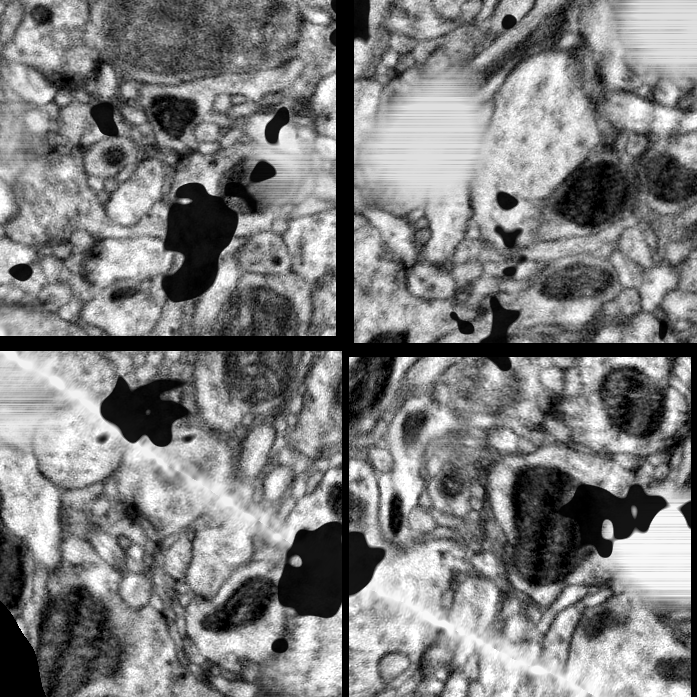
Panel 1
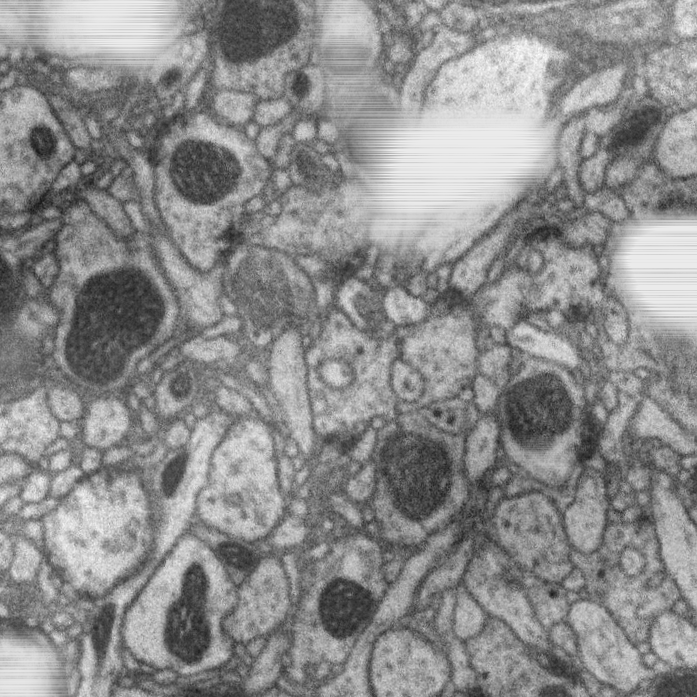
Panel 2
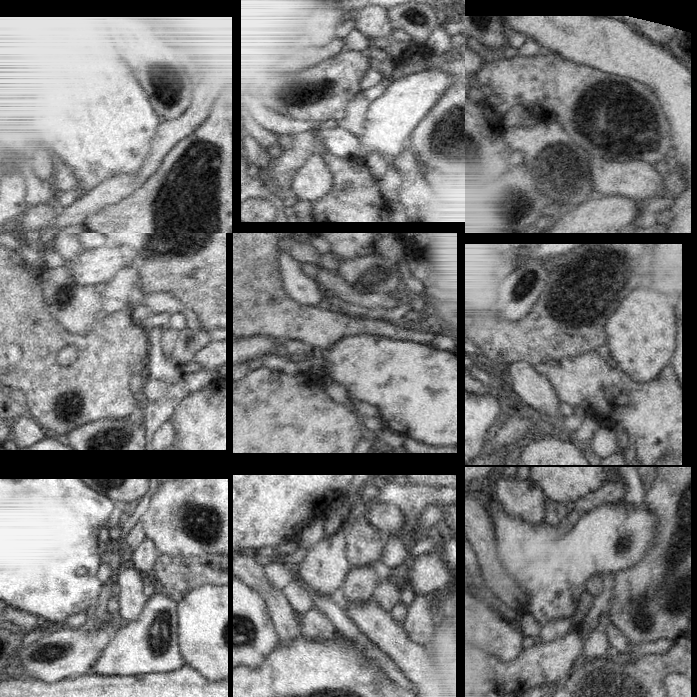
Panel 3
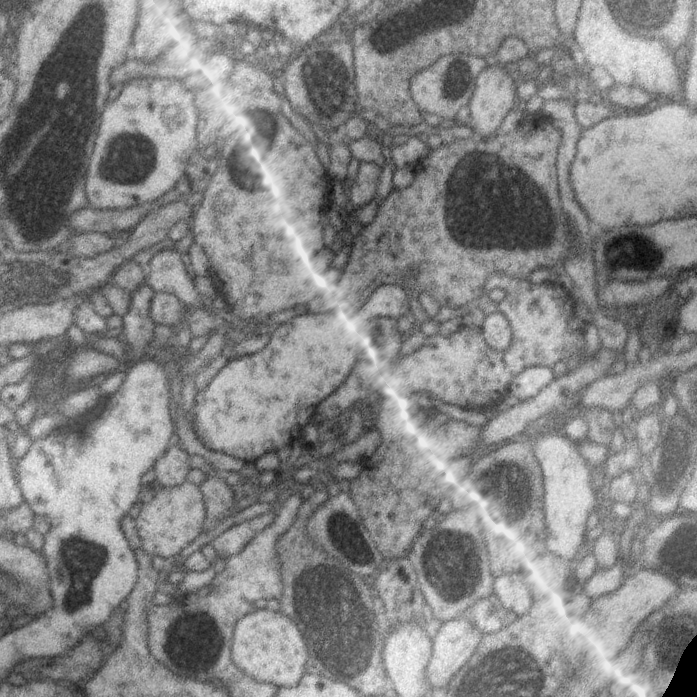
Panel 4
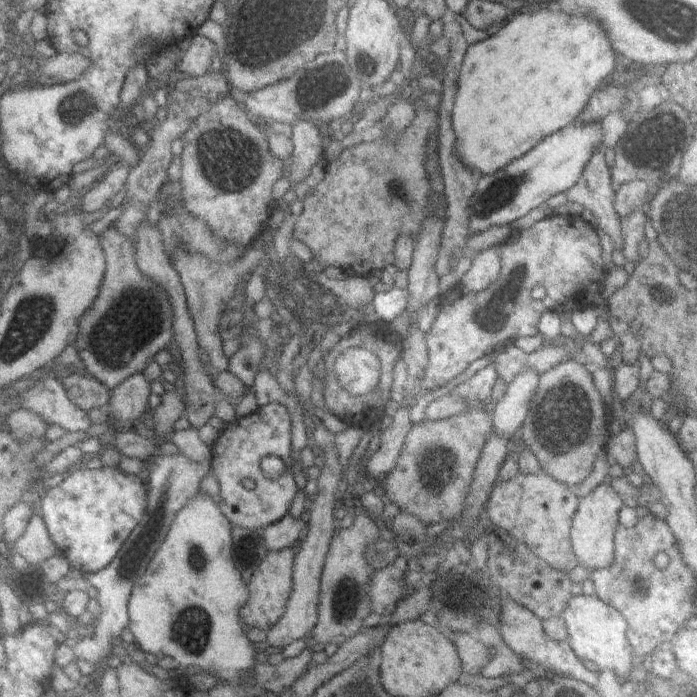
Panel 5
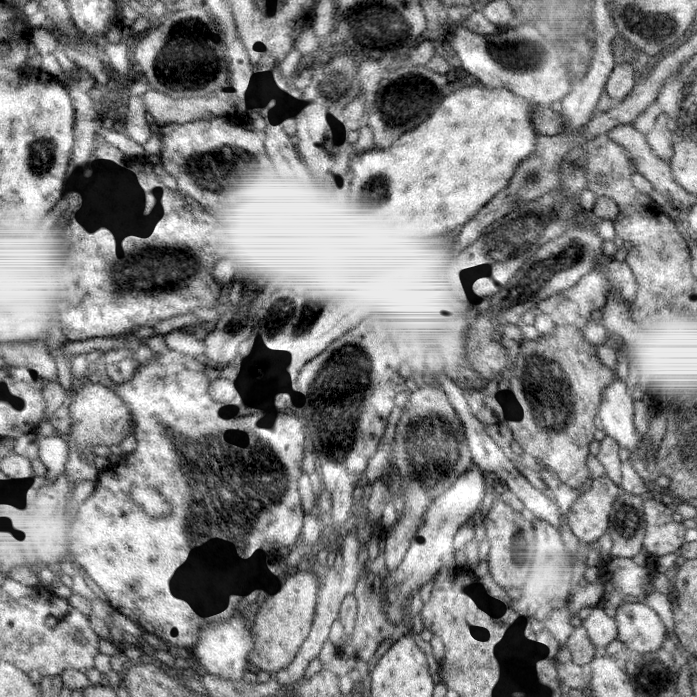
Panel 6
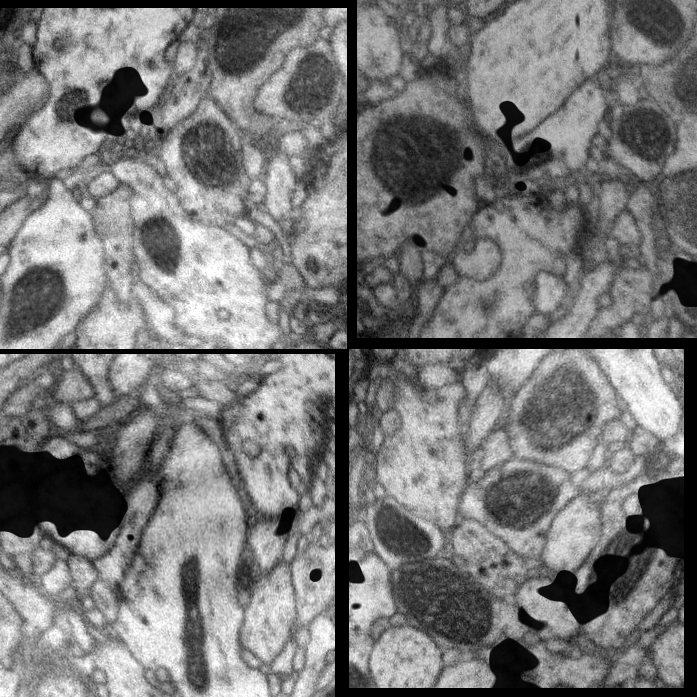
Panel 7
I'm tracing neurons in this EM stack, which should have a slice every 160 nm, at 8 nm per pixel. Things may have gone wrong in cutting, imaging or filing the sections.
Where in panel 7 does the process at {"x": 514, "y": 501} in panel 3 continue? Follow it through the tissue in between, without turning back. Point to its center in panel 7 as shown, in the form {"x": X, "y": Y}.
{"x": 269, "y": 543}

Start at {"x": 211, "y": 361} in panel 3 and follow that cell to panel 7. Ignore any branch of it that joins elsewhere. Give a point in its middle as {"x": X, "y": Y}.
{"x": 279, "y": 182}

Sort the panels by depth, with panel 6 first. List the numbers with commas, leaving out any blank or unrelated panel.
6, 1, 2, 5, 7, 4, 3

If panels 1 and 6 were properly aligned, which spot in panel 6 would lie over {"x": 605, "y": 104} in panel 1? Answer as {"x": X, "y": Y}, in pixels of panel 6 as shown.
{"x": 476, "y": 58}

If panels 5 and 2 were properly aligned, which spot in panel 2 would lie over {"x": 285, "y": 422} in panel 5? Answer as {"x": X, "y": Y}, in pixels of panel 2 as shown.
{"x": 269, "y": 431}

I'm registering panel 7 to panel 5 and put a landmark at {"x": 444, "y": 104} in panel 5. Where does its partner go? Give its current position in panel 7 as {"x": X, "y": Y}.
{"x": 448, "y": 93}

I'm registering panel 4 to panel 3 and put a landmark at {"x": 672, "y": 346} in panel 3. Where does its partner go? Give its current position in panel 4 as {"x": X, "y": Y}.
{"x": 251, "y": 672}

